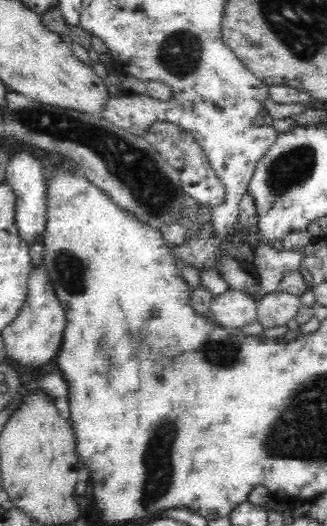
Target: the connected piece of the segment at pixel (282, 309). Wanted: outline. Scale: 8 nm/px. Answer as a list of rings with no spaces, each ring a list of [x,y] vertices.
[[[277,290],[267,294],[259,304],[256,304],[257,320],[265,329],[283,326],[293,320],[301,305],[299,296]]]

